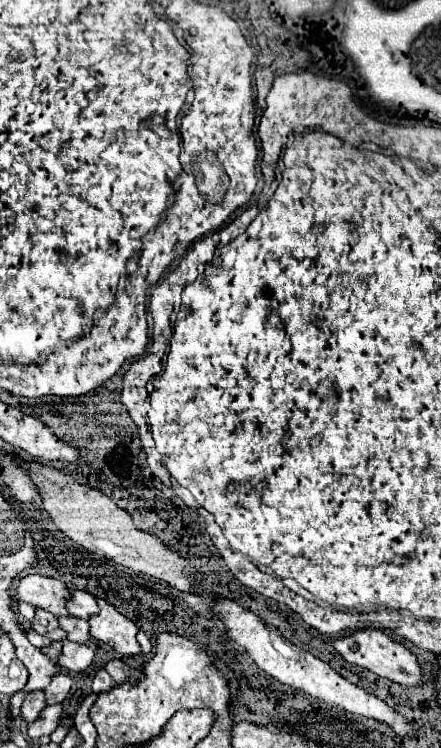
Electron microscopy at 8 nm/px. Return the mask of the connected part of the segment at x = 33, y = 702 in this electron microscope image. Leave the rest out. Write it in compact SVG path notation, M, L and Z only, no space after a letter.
M30 692L30 694L26 694L26 698L22 702L22 718L28 724L34 722L40 716L40 712L44 710L44 706L46 706L46 694L44 692Z

